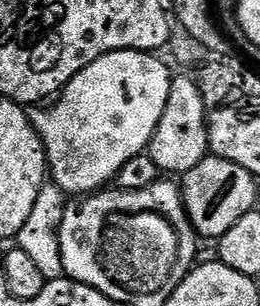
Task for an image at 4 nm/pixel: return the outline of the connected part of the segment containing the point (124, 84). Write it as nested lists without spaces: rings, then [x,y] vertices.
[[[147,51],[106,53],[98,57],[98,61],[90,61],[86,69],[82,69],[67,83],[55,102],[48,105],[53,107],[45,106],[31,112],[32,125],[44,142],[46,167],[55,186],[61,187],[72,197],[95,193],[107,188],[115,180],[116,174],[120,172],[122,165],[126,165],[126,161],[130,161],[130,157],[147,152],[158,129],[158,121],[162,121],[174,78],[173,72],[168,72],[167,65],[160,57],[159,54]]]

